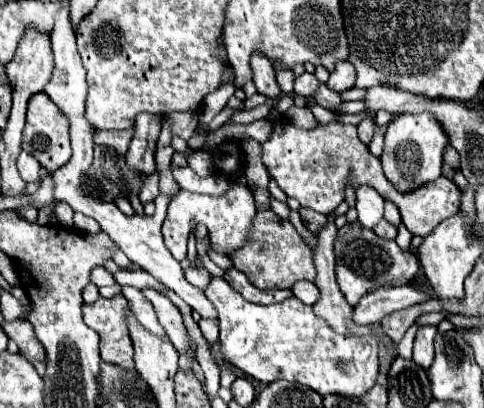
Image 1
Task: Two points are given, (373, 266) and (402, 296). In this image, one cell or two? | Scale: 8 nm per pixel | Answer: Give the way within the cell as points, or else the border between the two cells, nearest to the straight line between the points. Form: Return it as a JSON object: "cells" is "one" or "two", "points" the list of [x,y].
{"cells":"two","points":[[354,307],[361,300],[361,297],[375,289],[384,286],[402,287],[403,285],[410,284]]}

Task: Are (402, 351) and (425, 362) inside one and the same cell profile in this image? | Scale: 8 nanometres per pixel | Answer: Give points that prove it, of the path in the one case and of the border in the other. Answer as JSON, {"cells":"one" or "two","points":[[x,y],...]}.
{"cells":"two","points":[[412,360],[414,340],[416,334],[418,333],[418,330],[422,326]]}

